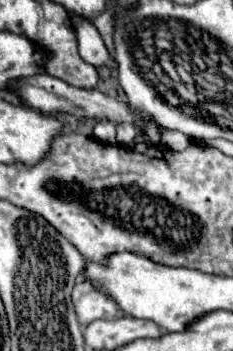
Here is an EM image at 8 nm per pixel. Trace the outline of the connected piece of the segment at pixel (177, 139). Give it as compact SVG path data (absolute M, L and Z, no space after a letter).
M165 132L163 138L161 138L161 142L167 144L171 150L183 150L183 148L187 148L191 144L191 140L193 138L183 134L183 132Z

